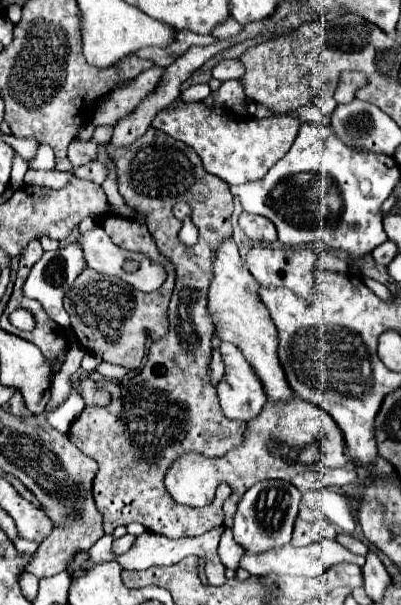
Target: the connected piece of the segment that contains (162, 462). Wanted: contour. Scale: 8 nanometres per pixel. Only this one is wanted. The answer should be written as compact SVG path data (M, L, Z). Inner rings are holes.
M150 127L146 133L144 133L144 137L142 139L138 139L138 141L134 141L134 145L132 147L126 147L126 149L110 149L110 145L108 145L108 153L110 153L110 157L112 157L112 161L116 163L116 169L118 169L118 191L120 191L120 195L128 201L128 205L130 207L134 207L134 209L142 209L144 213L148 213L150 215L150 223L148 223L148 231L150 231L150 235L154 237L154 241L156 241L156 245L158 245L158 249L160 249L160 253L168 259L168 261L172 261L174 263L174 267L176 267L176 285L174 285L174 293L172 293L172 301L170 301L170 307L168 307L168 319L170 319L170 331L168 331L168 335L166 337L162 337L162 339L158 339L158 341L154 341L152 343L152 347L150 347L150 353L148 353L148 361L146 361L146 365L142 367L142 371L138 373L138 375L132 375L132 377L124 377L122 381L108 381L108 379L102 379L102 381L98 381L96 385L98 385L98 389L106 389L108 393L110 393L110 397L112 397L112 401L110 401L110 405L106 405L106 407L100 407L100 405L88 405L82 413L80 413L80 417L74 421L74 427L72 427L72 431L70 431L70 441L82 451L82 453L86 453L86 455L90 455L90 457L94 457L96 461L98 461L98 473L96 473L96 477L94 477L94 485L92 485L92 493L94 493L94 501L96 501L96 507L98 507L98 511L104 515L104 531L114 531L116 527L120 527L120 525L128 525L128 523L142 523L148 531L152 531L152 533L162 533L162 535L166 535L166 537L188 537L188 535L204 535L204 533L208 533L208 531L212 531L214 527L220 527L220 525L224 525L224 511L222 511L222 505L224 505L224 501L228 499L231 495L231 489L229 485L226 483L222 483L215 494L215 497L210 503L210 505L206 505L206 507L186 507L186 505L178 505L172 497L170 497L170 493L168 493L168 489L164 487L164 471L166 469L170 469L170 465L172 463L176 463L182 455L186 455L186 453L200 453L200 455L206 455L206 457L224 457L230 449L234 449L234 447L240 447L242 443L244 443L244 433L246 433L246 421L236 421L236 419L228 419L224 413L222 413L222 409L220 409L220 401L218 401L218 391L216 391L216 385L210 381L210 373L208 373L208 369L210 369L210 357L212 357L212 335L214 335L214 319L212 319L212 315L210 315L210 311L208 311L208 285L210 285L210 281L212 281L212 277L214 277L214 257L216 257L216 253L218 253L218 249L220 249L220 245L222 245L222 241L226 241L226 239L230 239L232 237L232 225L230 225L230 217L232 217L232 211L234 211L234 195L230 193L230 185L226 183L226 181L222 181L220 177L216 177L216 175L210 175L210 173L206 173L204 171L204 165L202 165L202 161L200 161L200 157L198 157L198 153L194 151L194 149L190 149L186 143L180 143L180 141L176 141L174 137L170 137L170 135L166 135L166 133L162 133L162 131L158 131L158 129L154 129L154 127ZM176 203L188 203L190 205L190 209L192 209L192 223L200 229L200 237L198 237L198 245L194 245L194 249L186 249L186 247L182 247L182 243L178 241L178 229L182 227L182 221L178 221L176 217L174 217L174 213L172 213L172 209L174 209L174 205Z

